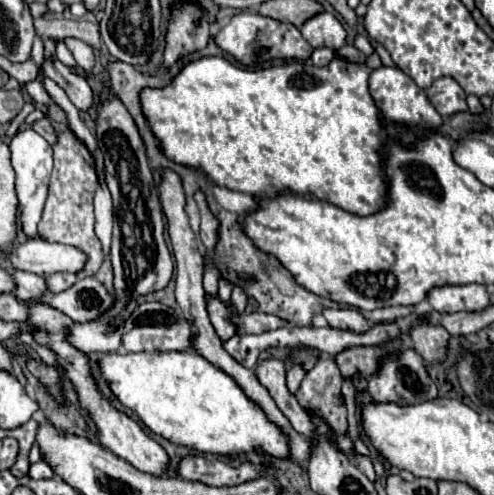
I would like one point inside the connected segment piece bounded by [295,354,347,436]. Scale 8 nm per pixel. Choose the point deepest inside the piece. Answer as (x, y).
(320, 390)

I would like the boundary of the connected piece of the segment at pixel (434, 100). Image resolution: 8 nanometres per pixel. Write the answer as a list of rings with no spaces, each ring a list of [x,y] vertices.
[[[449,76],[435,80],[425,90],[425,94],[427,94],[427,98],[431,100],[431,104],[435,106],[435,110],[441,116],[451,116],[451,114],[467,108],[463,88],[453,78],[449,78]]]

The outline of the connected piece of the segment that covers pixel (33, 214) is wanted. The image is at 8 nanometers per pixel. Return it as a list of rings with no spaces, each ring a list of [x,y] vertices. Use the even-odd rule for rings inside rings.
[[[33,128],[27,130],[19,130],[11,142],[11,162],[13,162],[13,170],[17,174],[17,196],[19,196],[19,212],[21,212],[21,224],[23,224],[23,232],[27,236],[37,236],[37,224],[43,212],[43,204],[47,198],[47,186],[49,186],[49,176],[53,170],[53,148],[51,144],[39,136]]]

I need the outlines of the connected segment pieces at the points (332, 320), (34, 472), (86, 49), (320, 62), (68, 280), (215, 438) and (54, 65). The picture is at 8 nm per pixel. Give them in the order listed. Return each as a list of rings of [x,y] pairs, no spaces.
[[[325,308],[323,316],[331,326],[339,326],[341,330],[367,330],[371,326],[355,308]]]
[[[37,462],[37,464],[31,464],[31,470],[29,470],[29,476],[31,478],[53,478],[55,472],[53,468],[47,464],[47,462]]]
[[[63,38],[63,42],[65,42],[67,50],[73,54],[79,68],[83,68],[85,72],[91,72],[93,66],[95,66],[93,48],[89,44],[85,44],[83,40],[79,40],[79,38]]]
[[[317,48],[317,50],[313,50],[313,54],[311,54],[311,62],[313,62],[315,66],[327,66],[333,58],[335,58],[335,52],[333,52],[331,48]]]
[[[51,274],[51,278],[47,278],[49,290],[55,292],[55,294],[65,292],[65,290],[71,288],[75,282],[77,282],[77,276],[75,276],[75,274]]]
[[[167,352],[167,354],[105,354],[99,360],[99,370],[103,378],[109,382],[113,394],[121,400],[123,406],[133,410],[141,422],[151,428],[155,434],[167,438],[169,442],[187,446],[195,452],[217,454],[217,456],[233,456],[247,454],[259,450],[273,458],[289,458],[289,436],[281,432],[277,424],[273,424],[263,408],[249,400],[243,388],[223,370],[213,366],[209,360],[199,356],[197,352]]]
[[[45,60],[45,76],[55,80],[69,96],[69,100],[75,104],[77,110],[87,112],[93,106],[93,92],[85,78],[73,74],[67,66],[63,66],[59,60]]]

